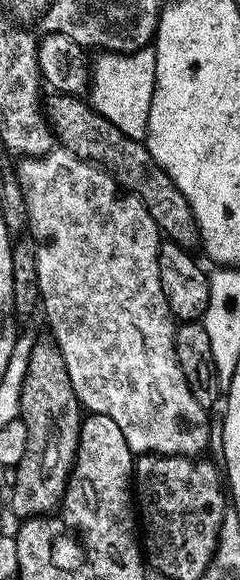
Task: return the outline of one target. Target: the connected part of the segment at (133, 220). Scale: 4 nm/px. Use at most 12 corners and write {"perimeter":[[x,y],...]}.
{"perimeter":[[21,158],[51,337],[134,455],[201,456],[163,235],[113,175]]}

